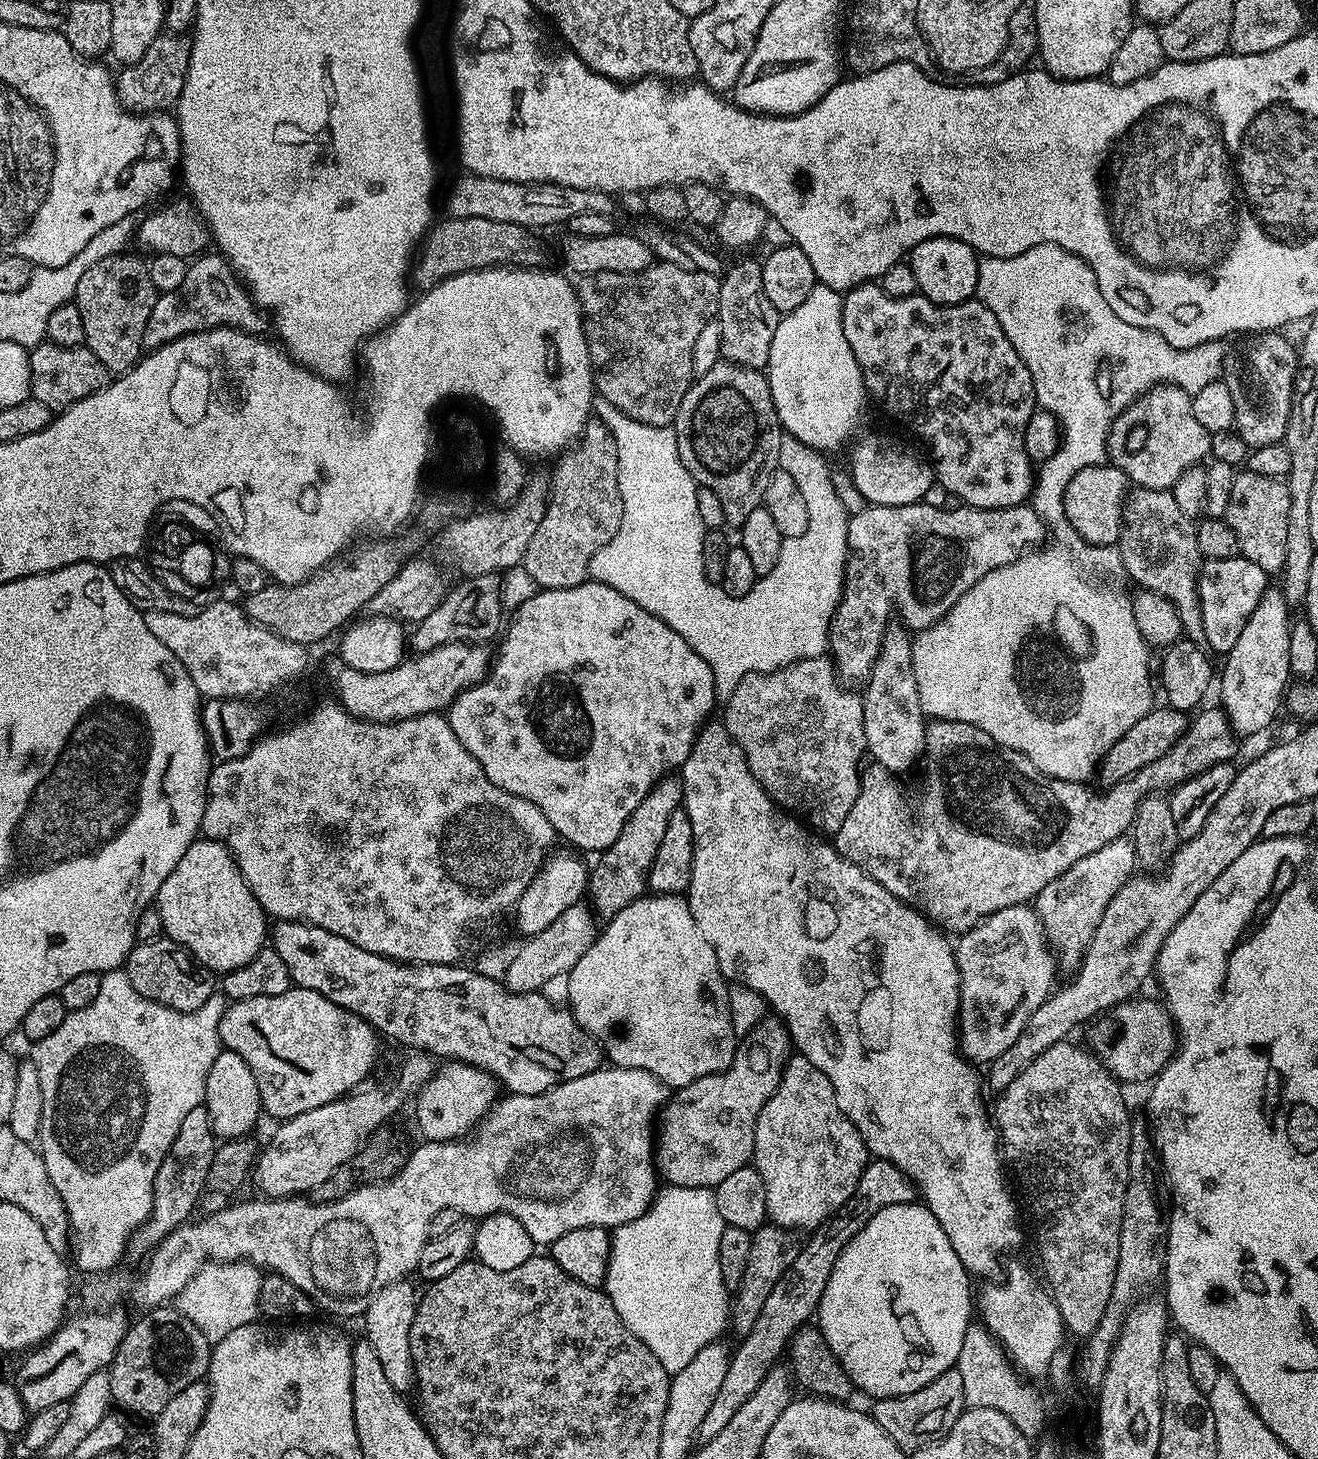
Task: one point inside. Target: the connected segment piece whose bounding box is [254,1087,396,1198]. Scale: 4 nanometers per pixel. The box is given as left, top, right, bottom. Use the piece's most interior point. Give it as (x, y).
(305, 1152)

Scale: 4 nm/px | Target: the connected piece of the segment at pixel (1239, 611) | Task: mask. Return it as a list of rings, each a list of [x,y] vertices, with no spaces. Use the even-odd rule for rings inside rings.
[[[1242,555],[1221,560],[1204,560],[1200,565],[1198,598],[1202,606],[1202,626],[1206,630],[1206,642],[1213,653],[1226,654],[1238,642],[1242,626],[1254,614],[1262,594],[1270,586],[1269,573]]]

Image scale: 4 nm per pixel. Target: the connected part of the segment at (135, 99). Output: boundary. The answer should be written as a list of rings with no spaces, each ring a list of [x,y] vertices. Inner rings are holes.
[[[161,34],[150,43],[145,56],[136,64],[121,67],[115,77],[116,93],[120,95],[120,103],[130,112],[151,114],[168,112],[175,109],[180,101],[182,86],[186,86],[186,74],[190,66],[192,49],[187,39],[180,36]]]

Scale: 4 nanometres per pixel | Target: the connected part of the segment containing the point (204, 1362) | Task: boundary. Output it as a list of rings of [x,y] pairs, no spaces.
[[[161,1306],[143,1315],[122,1338],[108,1377],[117,1409],[125,1408],[120,1410],[154,1418],[179,1392],[186,1390],[186,1386],[194,1386],[194,1382],[207,1377],[213,1345],[175,1306]]]

